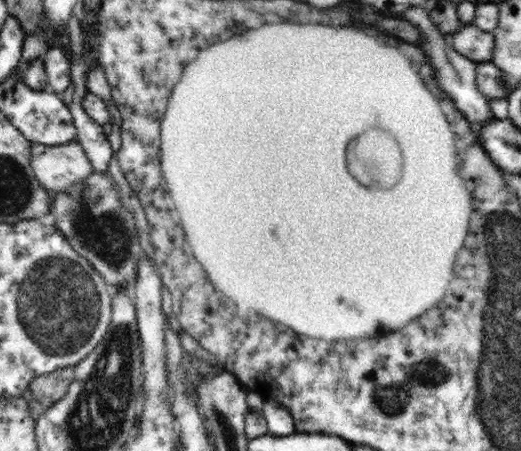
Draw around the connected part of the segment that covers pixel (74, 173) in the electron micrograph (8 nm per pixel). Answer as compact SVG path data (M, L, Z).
M77 140L66 146L33 144L30 166L36 179L49 191L68 193L74 183L84 183L93 171Z

